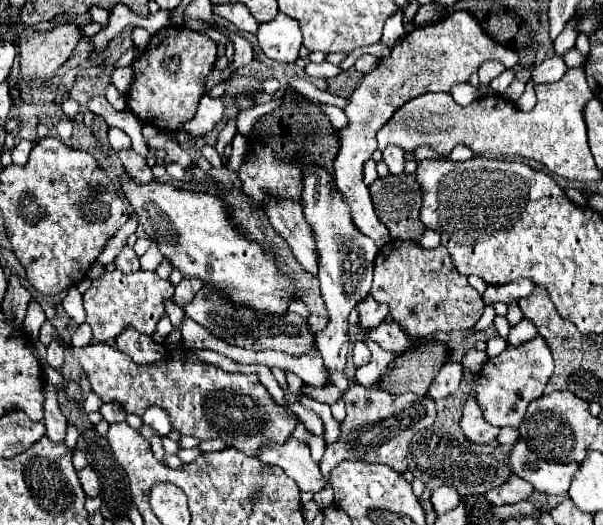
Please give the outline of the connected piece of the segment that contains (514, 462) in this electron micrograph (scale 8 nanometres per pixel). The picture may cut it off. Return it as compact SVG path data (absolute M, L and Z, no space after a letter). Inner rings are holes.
M518 438L510 448L506 464L516 476L528 480L538 492L548 496L566 494L574 472L580 467L576 462L568 464L546 462L538 458L522 438Z

